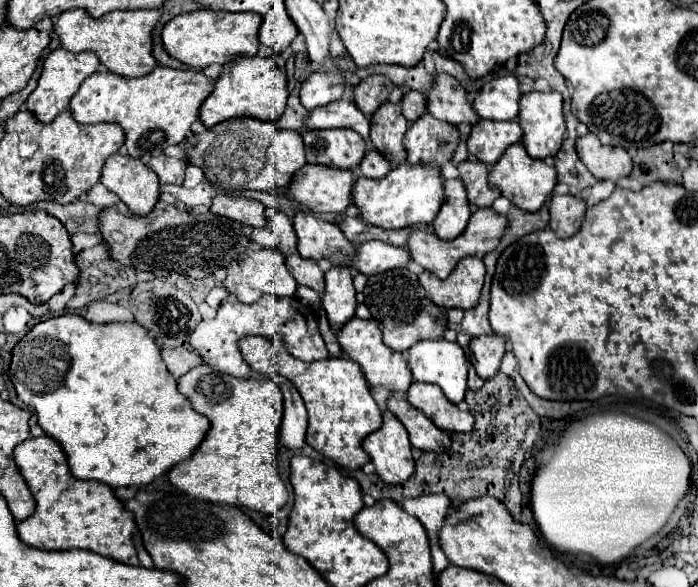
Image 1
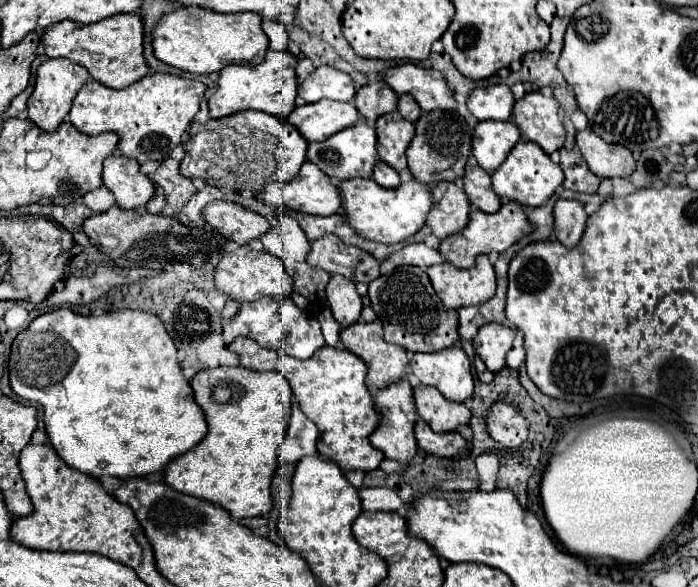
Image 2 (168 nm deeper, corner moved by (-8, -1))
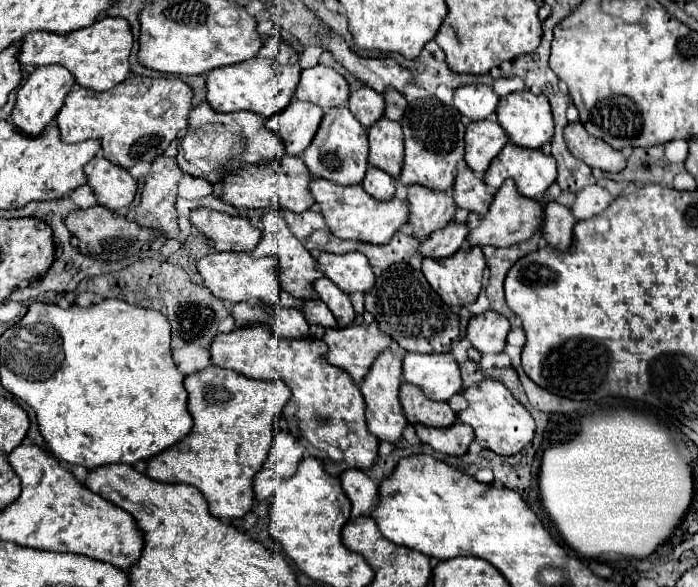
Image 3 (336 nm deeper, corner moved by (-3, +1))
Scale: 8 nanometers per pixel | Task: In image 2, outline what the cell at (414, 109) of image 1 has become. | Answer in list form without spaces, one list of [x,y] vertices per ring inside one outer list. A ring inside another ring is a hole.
[[[400,95],[400,99],[398,99],[398,113],[404,119],[412,121],[412,123],[416,123],[420,119],[420,107],[416,105],[416,99],[412,95]]]

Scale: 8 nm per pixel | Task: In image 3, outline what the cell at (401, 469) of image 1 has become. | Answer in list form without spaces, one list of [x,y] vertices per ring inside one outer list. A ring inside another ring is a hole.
[[[389,349],[379,359],[375,359],[375,367],[371,367],[367,379],[363,379],[359,387],[367,403],[367,427],[379,441],[397,443],[399,437],[403,435],[403,427],[407,425],[407,419],[399,403],[399,385],[401,385],[401,359]]]

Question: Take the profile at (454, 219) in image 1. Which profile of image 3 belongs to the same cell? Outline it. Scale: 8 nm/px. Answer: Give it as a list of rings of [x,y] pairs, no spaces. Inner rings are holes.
[[[421,185],[407,189],[405,201],[409,205],[409,225],[417,241],[427,239],[437,229],[443,229],[455,217],[455,201],[445,191],[431,191]]]

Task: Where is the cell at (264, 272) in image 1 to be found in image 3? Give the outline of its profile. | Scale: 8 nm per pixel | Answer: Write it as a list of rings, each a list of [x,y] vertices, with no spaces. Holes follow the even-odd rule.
[[[213,253],[199,259],[197,269],[209,287],[209,291],[219,297],[221,301],[241,303],[241,301],[261,301],[269,307],[277,307],[277,273],[275,273],[275,259],[273,257],[261,257],[255,259],[249,253]]]

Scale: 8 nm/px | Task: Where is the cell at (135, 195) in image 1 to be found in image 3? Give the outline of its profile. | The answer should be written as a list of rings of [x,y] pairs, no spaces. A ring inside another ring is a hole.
[[[95,157],[85,165],[85,175],[99,205],[107,209],[121,209],[133,203],[137,181],[127,169],[113,165],[105,157]]]

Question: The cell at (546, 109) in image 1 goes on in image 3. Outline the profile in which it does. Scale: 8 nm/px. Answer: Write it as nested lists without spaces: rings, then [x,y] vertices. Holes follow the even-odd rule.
[[[515,91],[499,99],[497,121],[507,131],[511,143],[527,149],[539,149],[553,137],[553,117],[543,93]]]

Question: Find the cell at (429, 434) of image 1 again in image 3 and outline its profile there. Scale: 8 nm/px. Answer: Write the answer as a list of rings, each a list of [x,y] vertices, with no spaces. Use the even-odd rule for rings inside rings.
[[[457,421],[453,427],[447,429],[429,429],[425,425],[415,425],[415,431],[423,443],[447,455],[465,455],[469,443],[475,439],[471,425],[465,425],[461,421]]]

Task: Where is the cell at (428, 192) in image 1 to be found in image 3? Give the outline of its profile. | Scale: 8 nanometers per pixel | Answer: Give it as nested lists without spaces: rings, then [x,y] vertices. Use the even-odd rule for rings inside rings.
[[[311,179],[309,191],[315,197],[315,203],[321,207],[323,219],[327,219],[327,227],[339,239],[353,239],[353,241],[383,245],[409,219],[409,207],[405,201],[399,201],[399,199],[391,199],[387,203],[375,201],[371,195],[363,191],[361,185],[345,187],[345,185],[335,185],[327,179]]]

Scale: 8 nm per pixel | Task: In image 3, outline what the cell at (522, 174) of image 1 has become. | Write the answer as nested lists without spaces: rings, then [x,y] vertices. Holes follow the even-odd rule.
[[[507,143],[491,161],[485,173],[485,183],[499,189],[505,179],[513,179],[519,193],[525,197],[541,199],[545,189],[557,179],[555,159],[545,155],[541,149],[523,149]]]

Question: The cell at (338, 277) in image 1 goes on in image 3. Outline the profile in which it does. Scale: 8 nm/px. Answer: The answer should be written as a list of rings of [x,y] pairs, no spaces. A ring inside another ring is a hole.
[[[321,277],[315,281],[313,289],[317,291],[319,299],[329,307],[329,311],[335,315],[337,323],[341,327],[347,327],[353,323],[355,319],[355,311],[351,307],[351,301],[349,301],[349,295],[343,293],[335,283],[331,283],[327,277]]]

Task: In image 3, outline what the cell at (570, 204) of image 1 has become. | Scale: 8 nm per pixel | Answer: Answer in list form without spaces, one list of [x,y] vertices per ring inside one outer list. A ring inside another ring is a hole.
[[[549,201],[545,207],[545,221],[541,227],[541,235],[545,237],[545,241],[559,251],[567,251],[571,247],[573,227],[575,227],[575,217],[571,209],[555,201]]]

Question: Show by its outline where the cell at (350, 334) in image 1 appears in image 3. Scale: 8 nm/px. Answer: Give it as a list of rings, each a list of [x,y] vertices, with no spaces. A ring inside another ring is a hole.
[[[371,323],[349,325],[341,329],[325,329],[323,341],[329,347],[323,357],[331,365],[347,371],[351,379],[359,385],[377,355],[389,347],[391,337],[383,335],[377,323]]]

